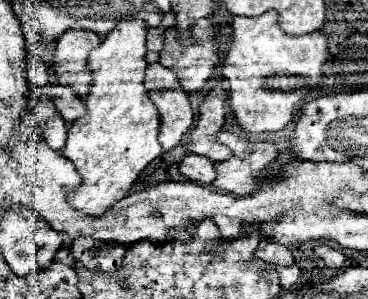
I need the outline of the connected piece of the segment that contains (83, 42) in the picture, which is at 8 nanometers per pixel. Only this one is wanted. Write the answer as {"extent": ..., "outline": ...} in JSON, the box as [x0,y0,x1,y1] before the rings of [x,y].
{"extent":[56,29,100,71],"outline":[[[70,29],[60,35],[60,41],[56,41],[56,51],[76,51],[76,71],[84,71],[86,57],[90,49],[100,45],[100,35],[92,31],[80,31],[80,29]]]}

